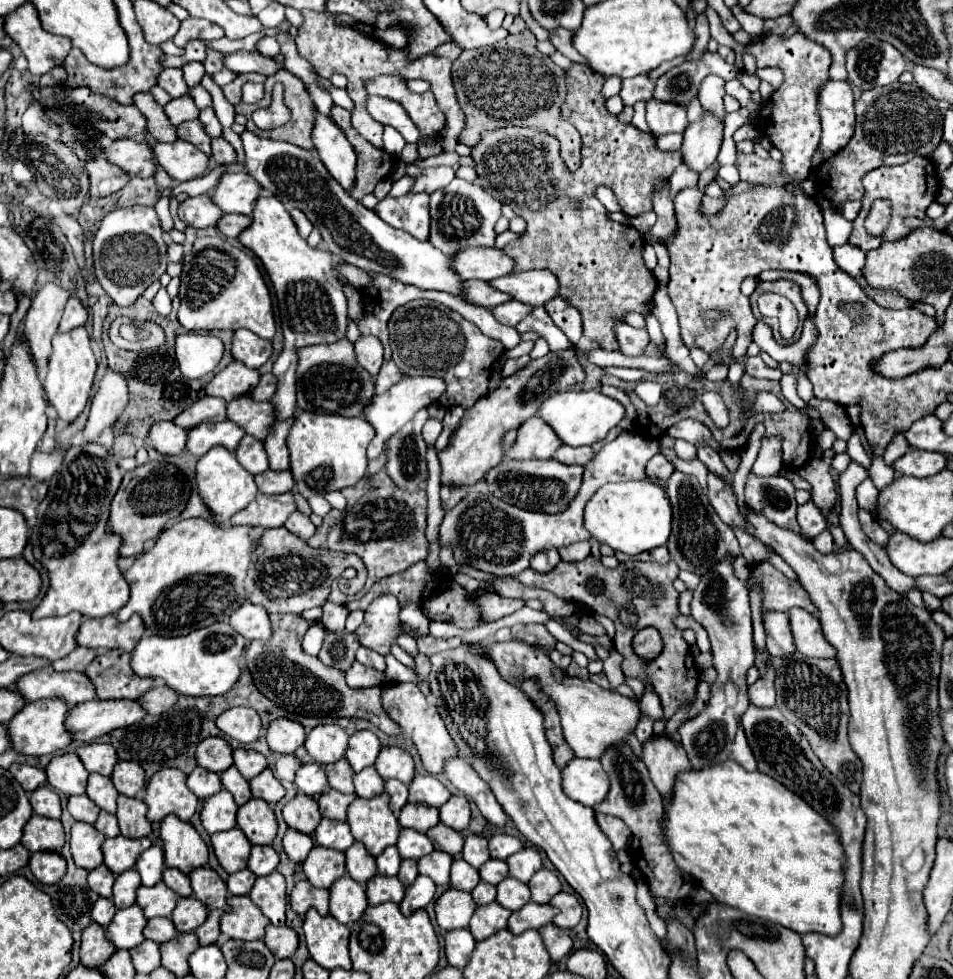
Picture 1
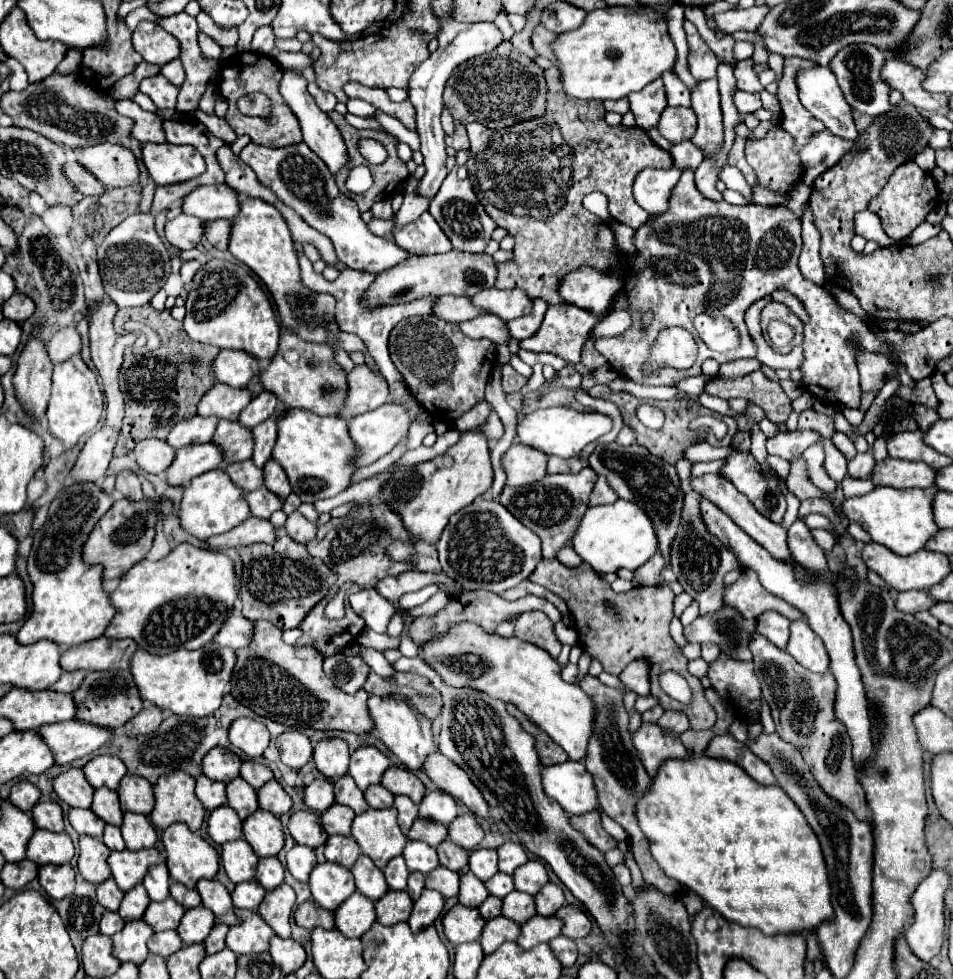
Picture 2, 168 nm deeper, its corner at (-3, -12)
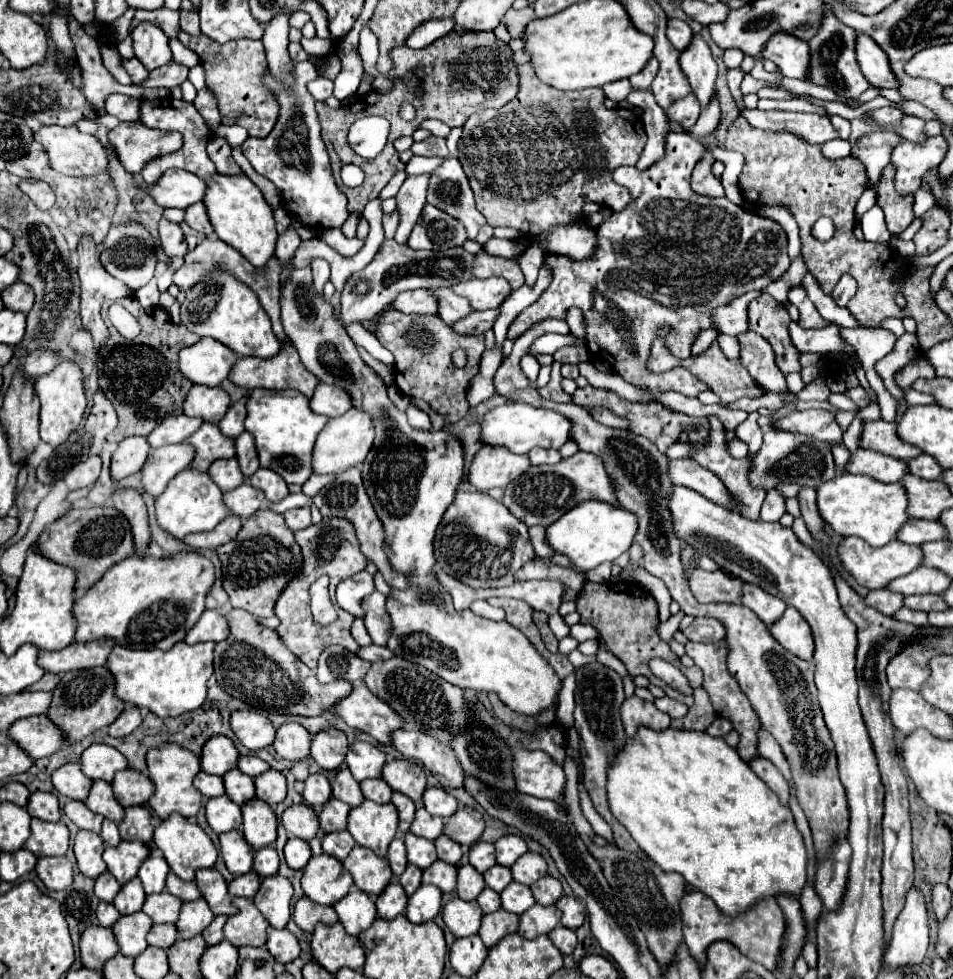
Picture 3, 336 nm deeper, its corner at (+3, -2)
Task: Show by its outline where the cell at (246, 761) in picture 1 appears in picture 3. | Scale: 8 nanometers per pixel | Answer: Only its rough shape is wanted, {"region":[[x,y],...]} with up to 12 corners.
{"region":[[240,756],[238,768],[250,778],[270,770],[258,756]]}

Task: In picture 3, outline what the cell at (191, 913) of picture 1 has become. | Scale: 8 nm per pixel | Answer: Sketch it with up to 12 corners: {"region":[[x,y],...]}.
{"region":[[204,898],[184,902],[176,922],[186,940],[202,934],[214,914]]}

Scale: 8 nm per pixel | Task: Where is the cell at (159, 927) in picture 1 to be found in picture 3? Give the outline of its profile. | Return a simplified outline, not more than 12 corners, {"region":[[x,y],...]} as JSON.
{"region":[[154,924],[148,944],[170,948],[176,940],[174,924]]}

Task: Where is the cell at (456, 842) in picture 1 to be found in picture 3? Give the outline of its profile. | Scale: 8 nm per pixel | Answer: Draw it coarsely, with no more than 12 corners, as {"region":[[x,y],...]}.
{"region":[[440,836],[436,840],[438,858],[458,864],[462,848],[458,842]]}

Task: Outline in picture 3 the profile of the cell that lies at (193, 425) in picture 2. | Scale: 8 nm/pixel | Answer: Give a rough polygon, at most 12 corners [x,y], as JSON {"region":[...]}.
{"region":[[166,418],[146,438],[152,448],[186,442],[200,418]]}

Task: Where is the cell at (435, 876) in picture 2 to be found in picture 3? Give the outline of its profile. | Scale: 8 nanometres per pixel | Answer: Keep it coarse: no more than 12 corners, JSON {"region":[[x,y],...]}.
{"region":[[436,860],[422,884],[442,892],[456,888],[456,866]]}

